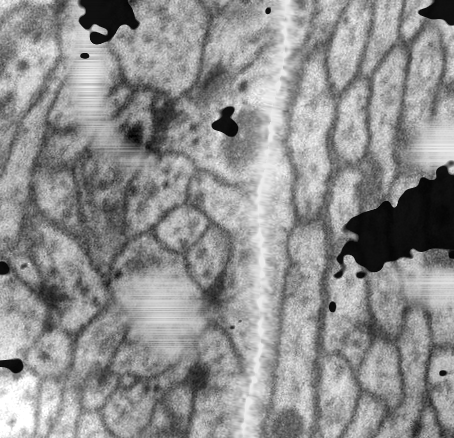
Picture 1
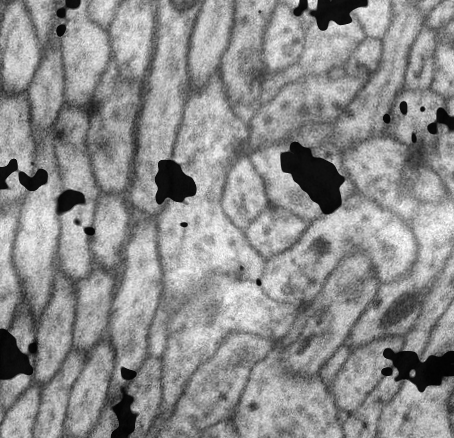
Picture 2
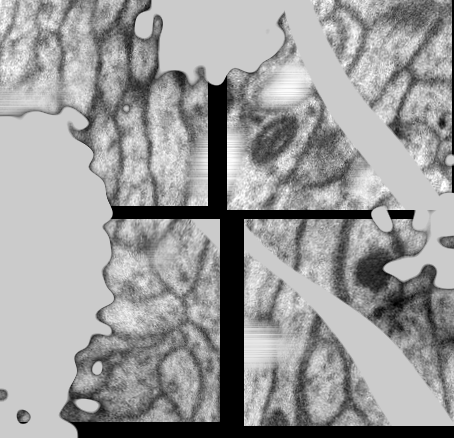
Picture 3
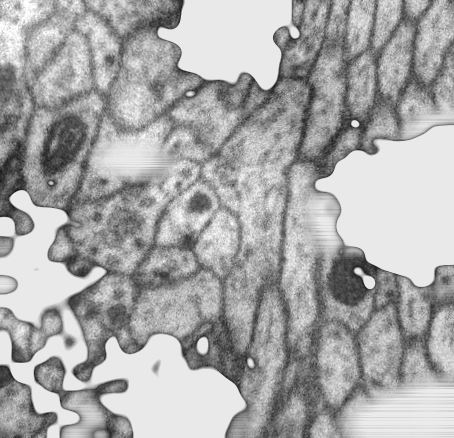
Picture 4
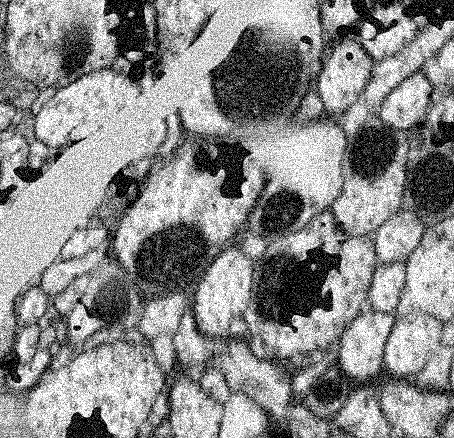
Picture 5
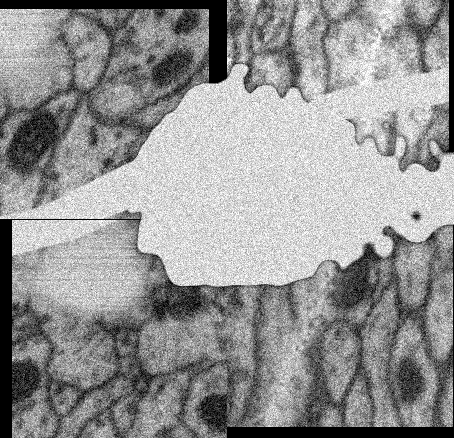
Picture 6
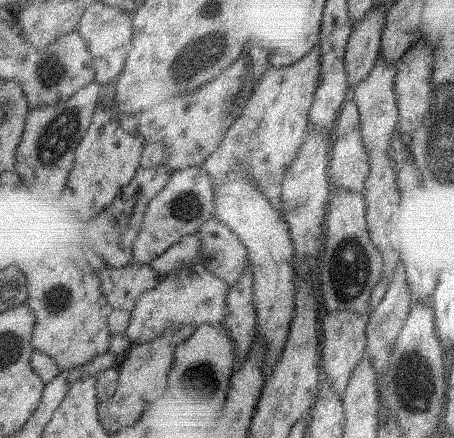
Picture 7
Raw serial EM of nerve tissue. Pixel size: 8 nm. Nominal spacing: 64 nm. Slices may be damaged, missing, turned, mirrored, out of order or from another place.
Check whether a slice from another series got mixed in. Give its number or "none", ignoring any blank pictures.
5

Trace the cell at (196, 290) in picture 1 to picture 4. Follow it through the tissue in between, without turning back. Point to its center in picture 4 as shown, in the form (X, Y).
(167, 266)

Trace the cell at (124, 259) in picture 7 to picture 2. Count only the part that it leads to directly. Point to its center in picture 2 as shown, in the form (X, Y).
(293, 277)

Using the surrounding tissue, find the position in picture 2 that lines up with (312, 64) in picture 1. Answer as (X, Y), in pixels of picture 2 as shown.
(134, 350)

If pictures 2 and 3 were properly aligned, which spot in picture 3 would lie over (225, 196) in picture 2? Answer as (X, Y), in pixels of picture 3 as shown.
(200, 249)

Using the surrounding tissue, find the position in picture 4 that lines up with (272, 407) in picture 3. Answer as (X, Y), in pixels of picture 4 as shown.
(282, 405)

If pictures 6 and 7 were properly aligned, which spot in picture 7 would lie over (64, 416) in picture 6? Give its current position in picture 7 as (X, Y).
(42, 386)

